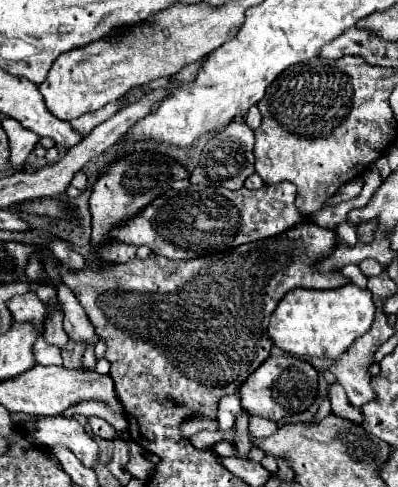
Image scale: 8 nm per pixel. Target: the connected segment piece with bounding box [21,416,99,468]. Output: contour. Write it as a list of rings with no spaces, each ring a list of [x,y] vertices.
[[[35,416],[21,426],[25,428],[25,432],[31,432],[31,436],[39,440],[39,444],[45,444],[47,448],[55,444],[67,446],[89,468],[93,468],[93,464],[97,462],[99,448],[75,418]]]

